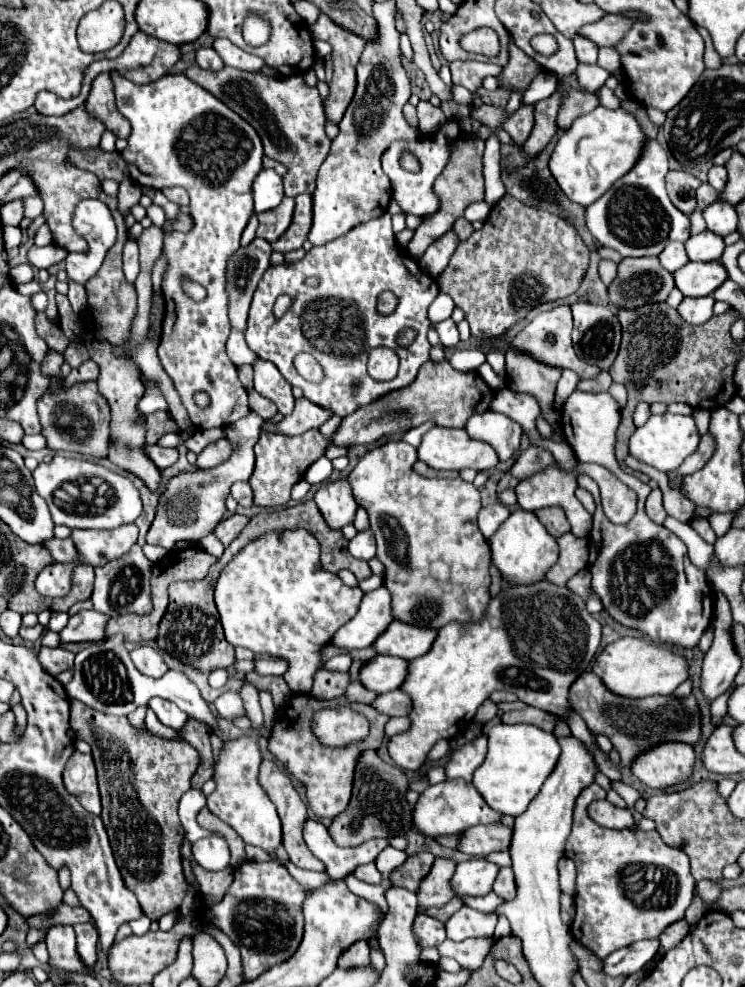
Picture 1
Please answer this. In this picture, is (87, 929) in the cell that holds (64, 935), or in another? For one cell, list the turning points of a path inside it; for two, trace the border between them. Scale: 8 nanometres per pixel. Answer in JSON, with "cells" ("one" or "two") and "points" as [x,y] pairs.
{"cells":"two","points":[[73,926],[75,930],[76,950],[78,951],[78,956],[82,961],[83,967],[86,967],[88,970]]}

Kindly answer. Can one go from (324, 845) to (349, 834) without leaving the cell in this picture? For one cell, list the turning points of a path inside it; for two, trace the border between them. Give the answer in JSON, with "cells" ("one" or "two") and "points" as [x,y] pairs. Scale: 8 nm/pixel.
{"cells":"two","points":[[329,828],[330,836],[334,839],[334,842],[341,847],[360,847],[362,844],[364,844],[364,842],[373,839],[388,839]]}

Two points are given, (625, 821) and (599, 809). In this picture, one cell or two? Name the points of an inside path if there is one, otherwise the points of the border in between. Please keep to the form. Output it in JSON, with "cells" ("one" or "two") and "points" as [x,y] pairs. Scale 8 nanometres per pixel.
{"cells":"one","points":[[620,820]]}

